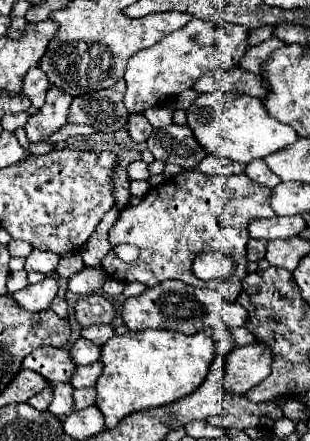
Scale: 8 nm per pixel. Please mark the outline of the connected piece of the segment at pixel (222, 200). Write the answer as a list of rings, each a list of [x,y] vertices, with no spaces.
[[[184,169],[178,175],[166,179],[162,185],[152,187],[140,205],[126,205],[120,211],[120,219],[110,231],[110,245],[132,243],[140,249],[136,261],[126,263],[114,251],[110,251],[102,269],[122,283],[144,283],[146,287],[160,285],[162,281],[176,279],[186,285],[198,287],[198,277],[192,273],[192,261],[198,253],[228,253],[236,259],[238,267],[234,277],[226,281],[210,281],[206,287],[218,291],[230,291],[228,301],[236,301],[240,295],[240,281],[246,277],[246,243],[250,239],[248,225],[260,217],[272,217],[270,207],[272,191],[268,187],[256,185],[246,173],[226,177],[226,175],[206,175],[194,169]]]

